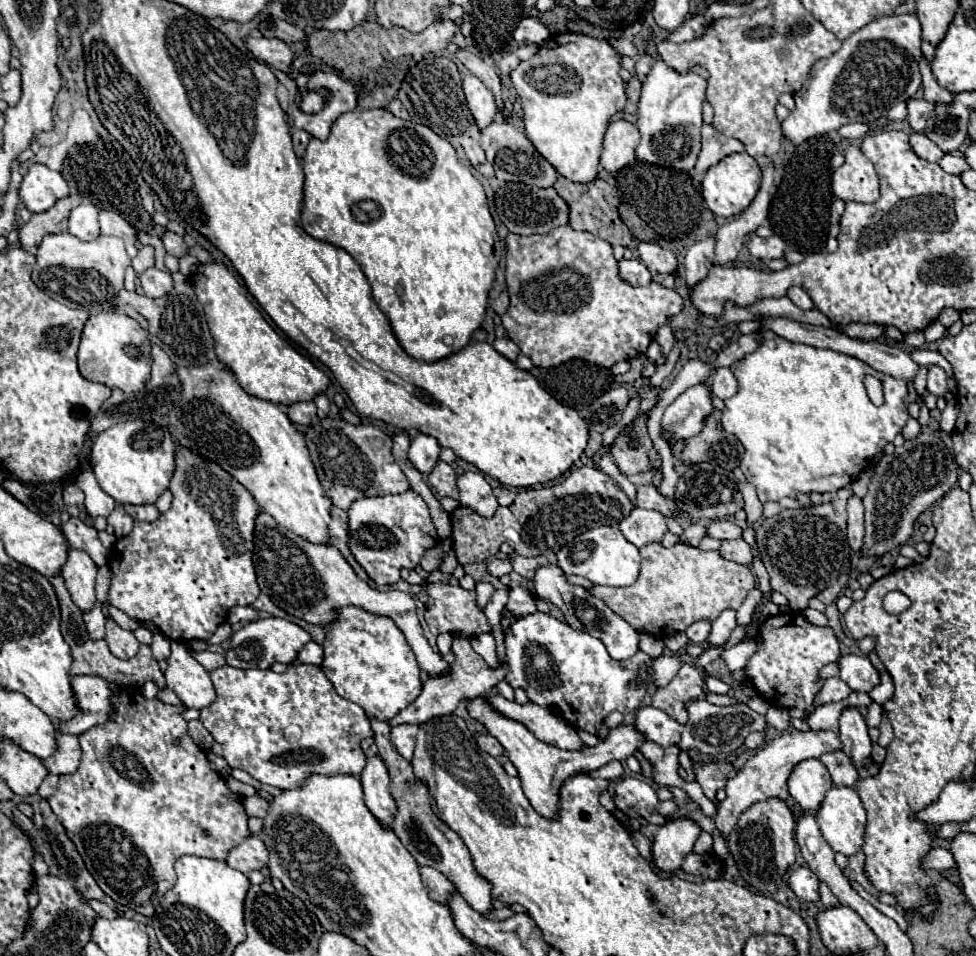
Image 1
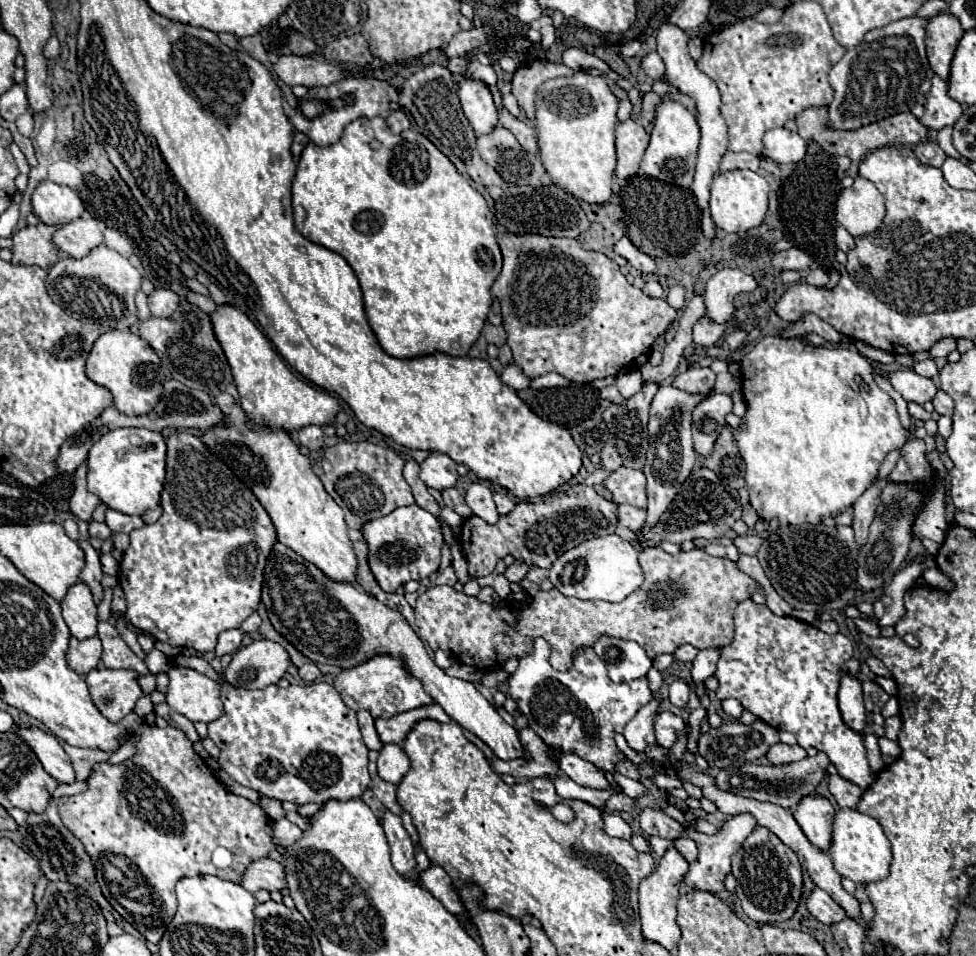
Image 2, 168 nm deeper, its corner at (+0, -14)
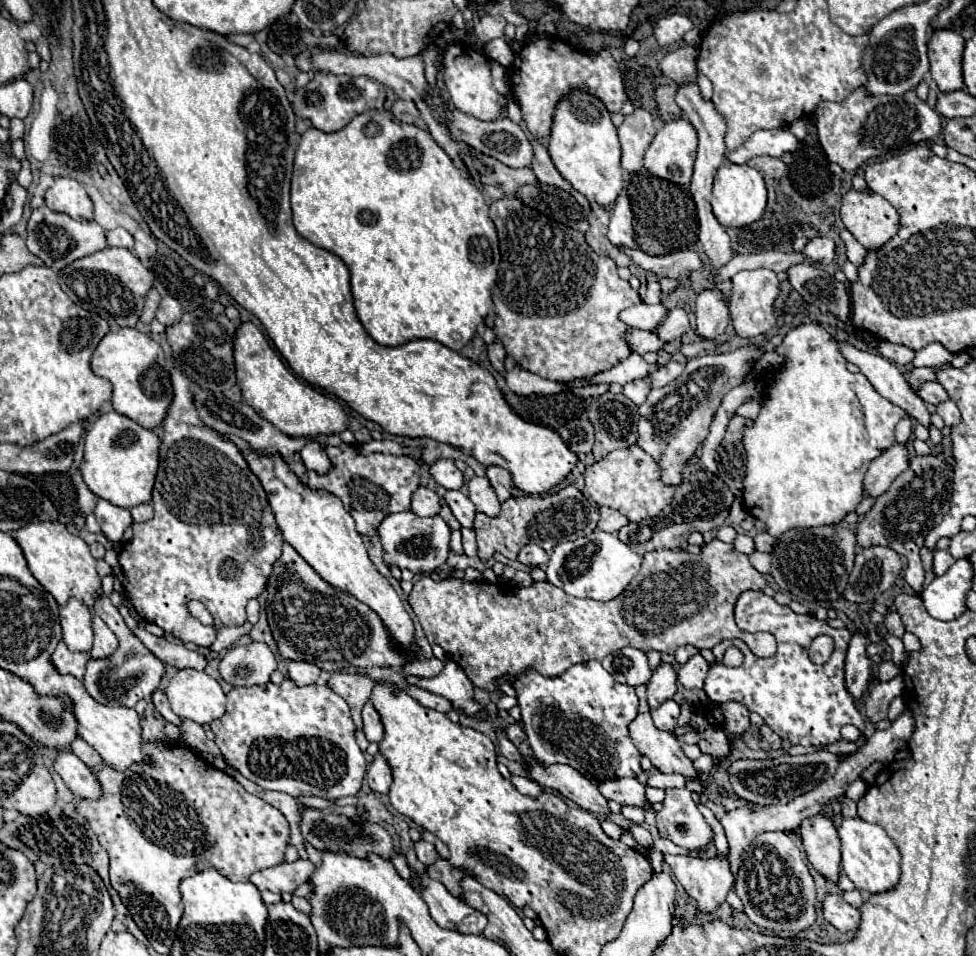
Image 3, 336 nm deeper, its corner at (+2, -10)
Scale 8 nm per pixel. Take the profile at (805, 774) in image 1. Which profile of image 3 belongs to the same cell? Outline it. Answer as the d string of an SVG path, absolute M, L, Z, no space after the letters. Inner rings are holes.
M813 815L801 823L801 839L811 865L831 881L839 877L841 863L841 843L833 821L825 815Z

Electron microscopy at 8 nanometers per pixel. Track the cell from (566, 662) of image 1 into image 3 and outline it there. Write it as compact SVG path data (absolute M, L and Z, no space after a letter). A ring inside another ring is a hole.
M601 661L573 665L563 675L545 677L535 669L527 669L515 677L513 689L523 715L523 727L537 761L567 763L573 769L587 773L595 779L605 777L635 777L641 773L641 753L629 737L629 723L635 719L639 699L635 689L615 683Z

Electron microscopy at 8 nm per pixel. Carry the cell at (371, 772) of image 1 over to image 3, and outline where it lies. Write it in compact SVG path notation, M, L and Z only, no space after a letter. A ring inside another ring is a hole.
M415 871L415 875L423 875L423 891L419 891L421 899L427 903L433 921L443 929L453 929L459 933L475 933L481 935L487 917L473 907L467 907L461 899L453 897L443 883L431 879L427 871Z

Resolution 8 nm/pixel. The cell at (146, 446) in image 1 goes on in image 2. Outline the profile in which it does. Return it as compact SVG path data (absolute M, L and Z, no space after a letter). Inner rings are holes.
M125 427L125 429L113 429L107 431L87 455L87 489L95 493L109 509L127 513L127 515L143 515L147 509L153 509L159 505L159 493L163 489L165 481L165 439L157 431L149 429L137 429L137 427Z

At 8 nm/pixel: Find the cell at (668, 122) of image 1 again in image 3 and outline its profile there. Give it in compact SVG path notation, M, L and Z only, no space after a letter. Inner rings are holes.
M687 119L665 123L645 151L645 169L659 179L689 187L697 151L697 131Z

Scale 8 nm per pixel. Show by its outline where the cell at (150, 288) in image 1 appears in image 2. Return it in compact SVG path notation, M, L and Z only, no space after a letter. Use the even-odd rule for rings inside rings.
M157 289L147 301L153 317L171 317L179 305L179 297L169 289Z

